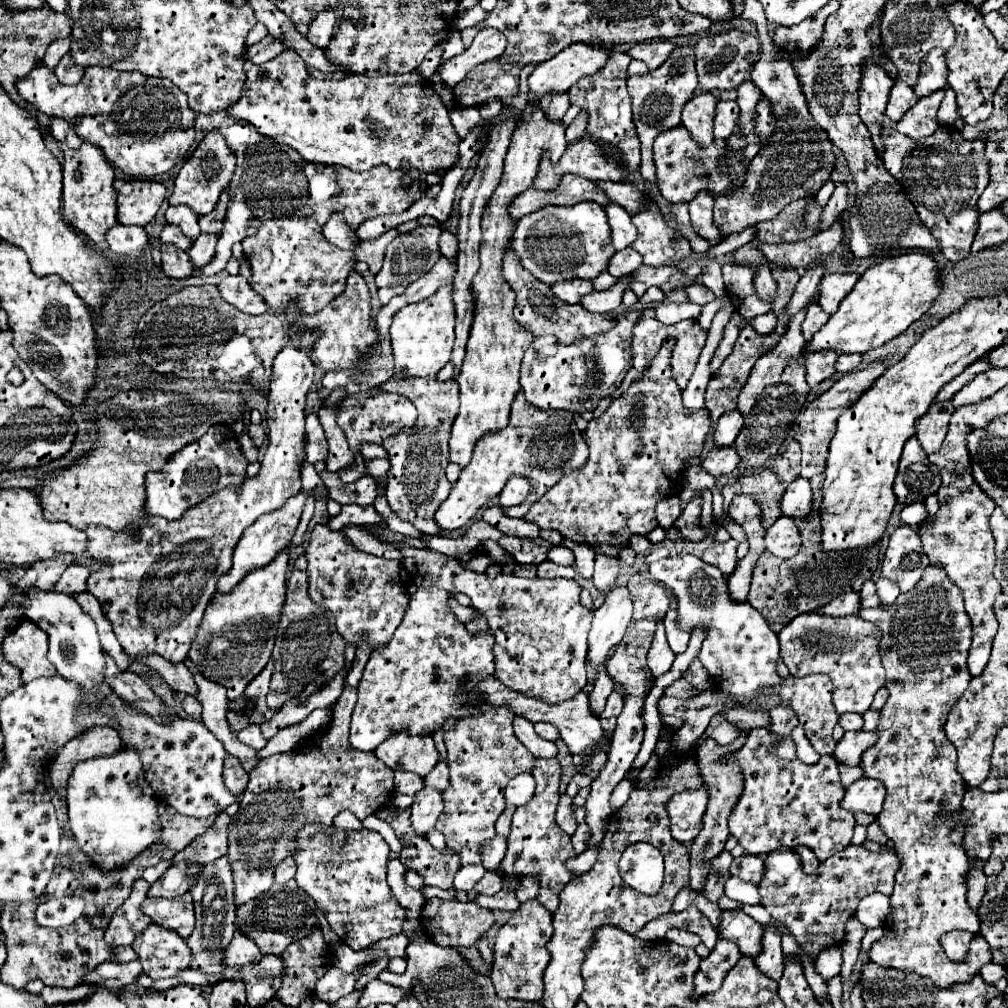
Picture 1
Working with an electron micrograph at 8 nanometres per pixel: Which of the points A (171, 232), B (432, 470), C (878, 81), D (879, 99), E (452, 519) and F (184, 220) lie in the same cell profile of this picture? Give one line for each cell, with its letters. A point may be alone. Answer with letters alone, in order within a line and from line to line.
A
B
C D
E
F

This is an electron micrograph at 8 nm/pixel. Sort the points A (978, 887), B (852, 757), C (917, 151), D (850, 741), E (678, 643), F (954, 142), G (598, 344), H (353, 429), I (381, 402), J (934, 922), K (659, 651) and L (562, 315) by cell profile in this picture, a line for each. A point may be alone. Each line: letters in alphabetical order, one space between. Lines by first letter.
A
B D
C F
E
G
H I
J
K
L

